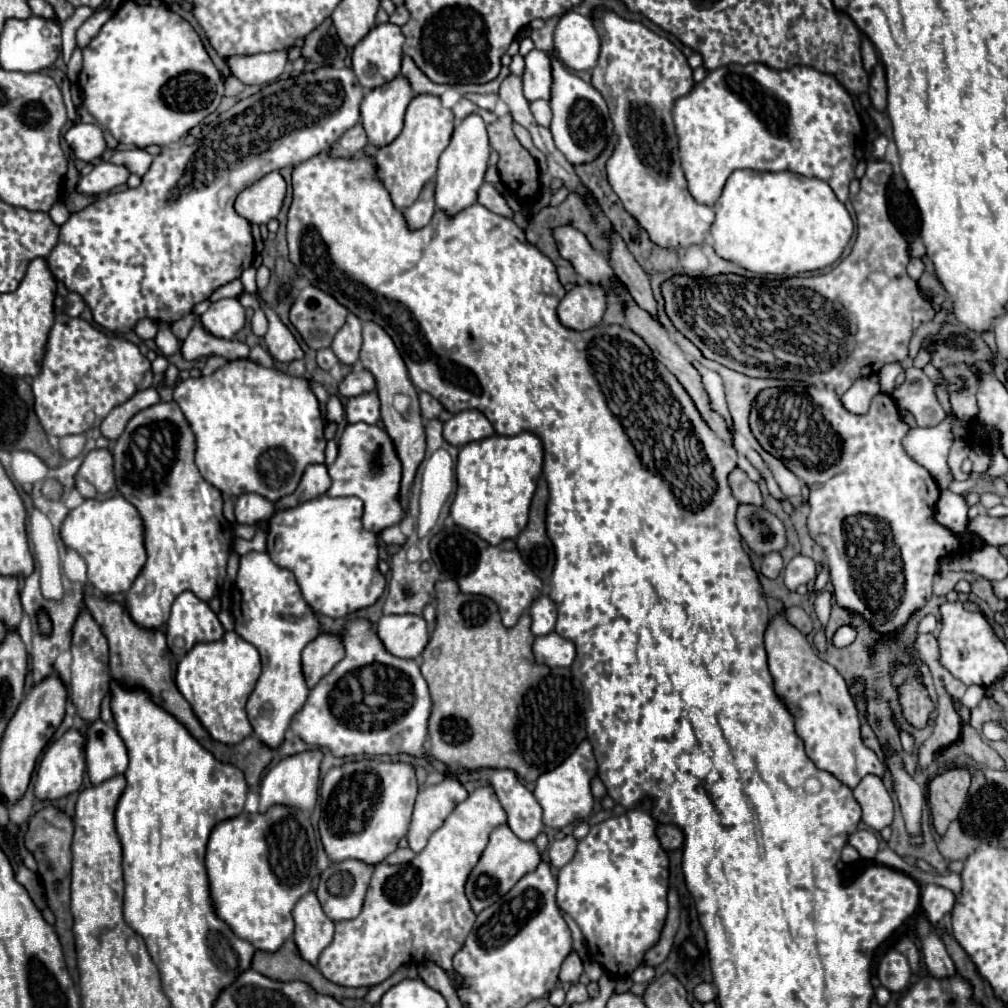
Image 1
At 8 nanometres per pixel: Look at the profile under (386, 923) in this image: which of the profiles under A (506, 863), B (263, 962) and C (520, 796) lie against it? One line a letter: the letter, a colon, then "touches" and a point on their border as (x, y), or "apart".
A: touches (474, 867)
B: touches (337, 983)
C: touches (497, 798)

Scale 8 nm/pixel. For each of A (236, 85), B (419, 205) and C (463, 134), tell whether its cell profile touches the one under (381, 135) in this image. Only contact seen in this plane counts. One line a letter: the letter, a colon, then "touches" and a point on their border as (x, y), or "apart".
A: apart
B: apart
C: apart

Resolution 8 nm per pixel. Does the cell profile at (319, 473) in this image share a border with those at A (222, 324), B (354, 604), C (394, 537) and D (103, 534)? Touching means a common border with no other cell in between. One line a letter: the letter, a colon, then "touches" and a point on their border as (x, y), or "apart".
A: apart
B: touches (301, 503)
C: apart
D: apart

